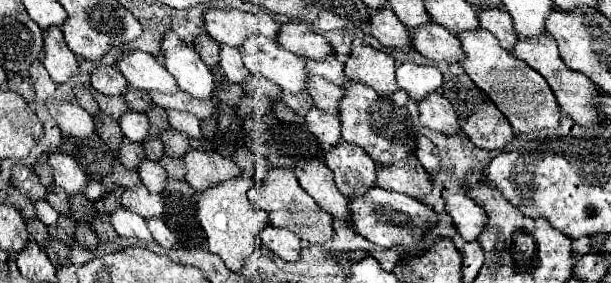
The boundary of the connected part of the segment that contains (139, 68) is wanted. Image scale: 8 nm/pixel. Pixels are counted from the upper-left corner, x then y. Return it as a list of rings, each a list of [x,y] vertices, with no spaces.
[[[142,51],[124,55],[118,61],[118,69],[128,79],[128,83],[140,91],[160,91],[168,95],[178,91],[176,79],[162,63],[158,63],[154,55]]]

